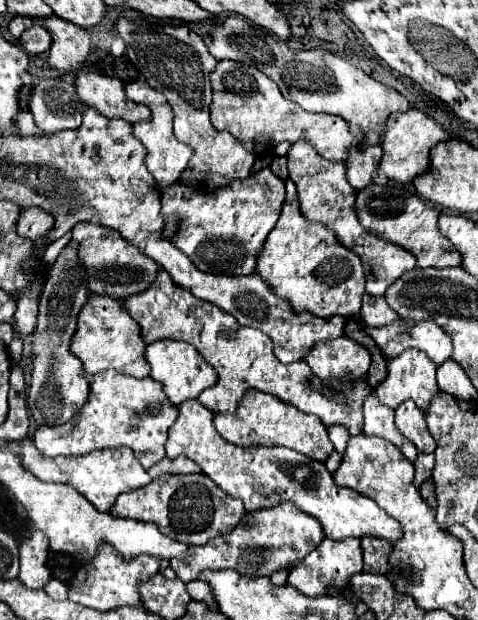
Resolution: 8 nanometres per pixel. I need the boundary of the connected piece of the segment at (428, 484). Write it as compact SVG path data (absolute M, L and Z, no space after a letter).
M429 479L429 481L425 481L425 485L421 485L421 497L427 501L427 505L429 507L433 507L435 509L435 485L433 485L433 481Z

